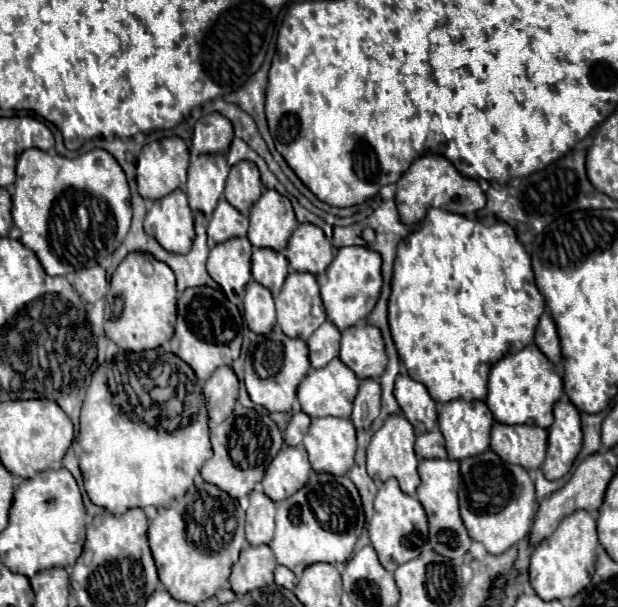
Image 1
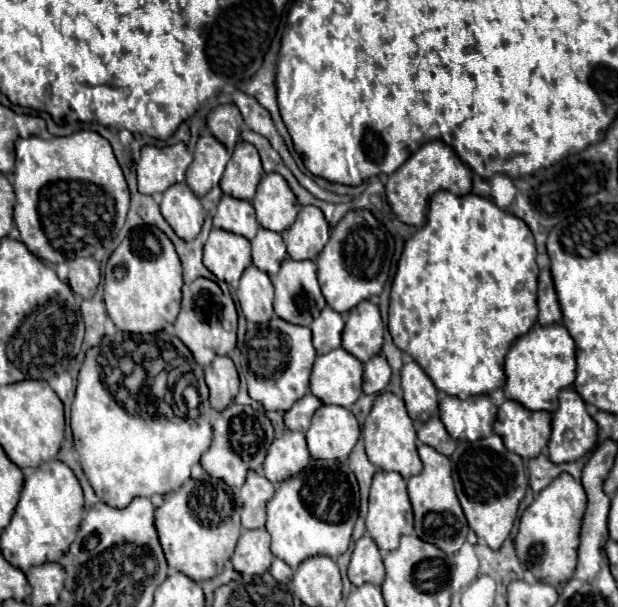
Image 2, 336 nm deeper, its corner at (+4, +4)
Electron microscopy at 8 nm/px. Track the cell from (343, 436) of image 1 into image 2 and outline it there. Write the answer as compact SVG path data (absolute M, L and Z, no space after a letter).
M322 404L312 416L306 432L310 456L316 460L348 460L360 428L356 416L348 408Z

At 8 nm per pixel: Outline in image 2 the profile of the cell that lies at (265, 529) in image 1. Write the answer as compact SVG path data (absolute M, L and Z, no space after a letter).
M248 472L246 476L246 482L240 490L240 496L244 500L244 506L242 506L242 526L248 528L248 530L254 530L254 528L264 528L266 524L266 502L274 496L276 488L274 484L256 474L256 472Z

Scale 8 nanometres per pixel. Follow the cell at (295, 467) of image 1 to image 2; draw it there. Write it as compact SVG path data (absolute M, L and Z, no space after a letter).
M284 430L284 434L272 442L272 448L268 448L268 456L264 460L264 474L272 484L278 484L286 478L296 476L308 466L308 462L310 454L304 434Z

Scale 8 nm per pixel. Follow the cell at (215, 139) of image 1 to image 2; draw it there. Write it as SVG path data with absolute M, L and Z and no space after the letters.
M220 104L216 106L208 118L206 124L216 140L220 140L228 152L232 152L234 144L238 142L240 128L242 128L242 116L240 110L234 104Z

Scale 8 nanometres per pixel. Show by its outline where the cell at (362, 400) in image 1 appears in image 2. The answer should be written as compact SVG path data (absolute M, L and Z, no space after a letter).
M374 356L364 364L364 380L362 390L364 394L380 394L390 380L390 366L384 356Z

